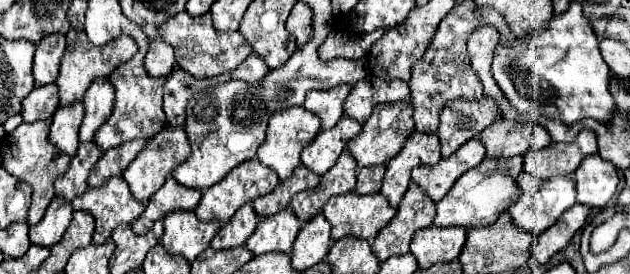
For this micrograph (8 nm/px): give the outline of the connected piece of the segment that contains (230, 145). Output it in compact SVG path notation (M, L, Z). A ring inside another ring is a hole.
M229 80L211 90L199 92L189 100L185 132L191 142L191 156L173 170L173 178L189 188L207 190L223 180L241 162L253 160L257 148L267 138L269 112L259 96L257 84Z

